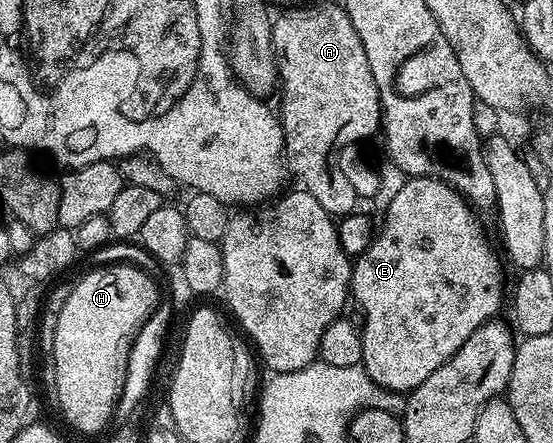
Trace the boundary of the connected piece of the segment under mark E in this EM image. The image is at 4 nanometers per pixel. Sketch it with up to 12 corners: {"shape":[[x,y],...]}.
{"shape":[[405,179],[350,300],[407,394],[505,307],[472,205]]}

